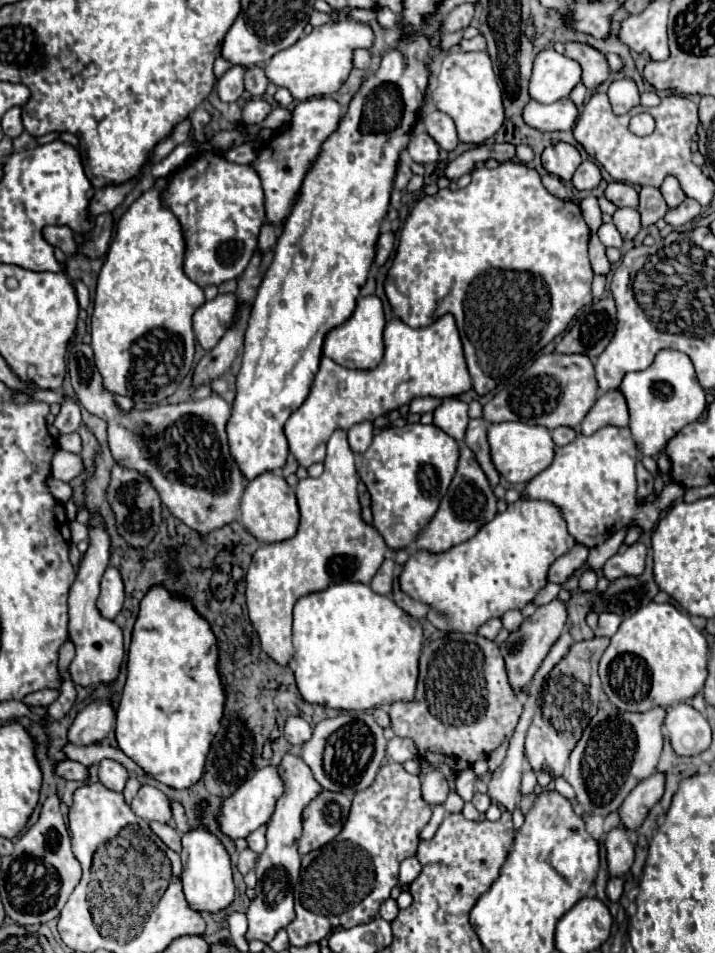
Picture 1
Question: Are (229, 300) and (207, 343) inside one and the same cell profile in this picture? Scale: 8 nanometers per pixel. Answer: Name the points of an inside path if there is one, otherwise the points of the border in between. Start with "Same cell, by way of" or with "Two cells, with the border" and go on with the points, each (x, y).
Same cell, by way of (204, 314)

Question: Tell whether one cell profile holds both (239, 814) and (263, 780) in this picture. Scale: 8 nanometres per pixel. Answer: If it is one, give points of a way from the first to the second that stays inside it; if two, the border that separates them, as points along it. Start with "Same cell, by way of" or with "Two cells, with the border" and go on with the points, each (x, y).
Same cell, by way of (240, 804)

